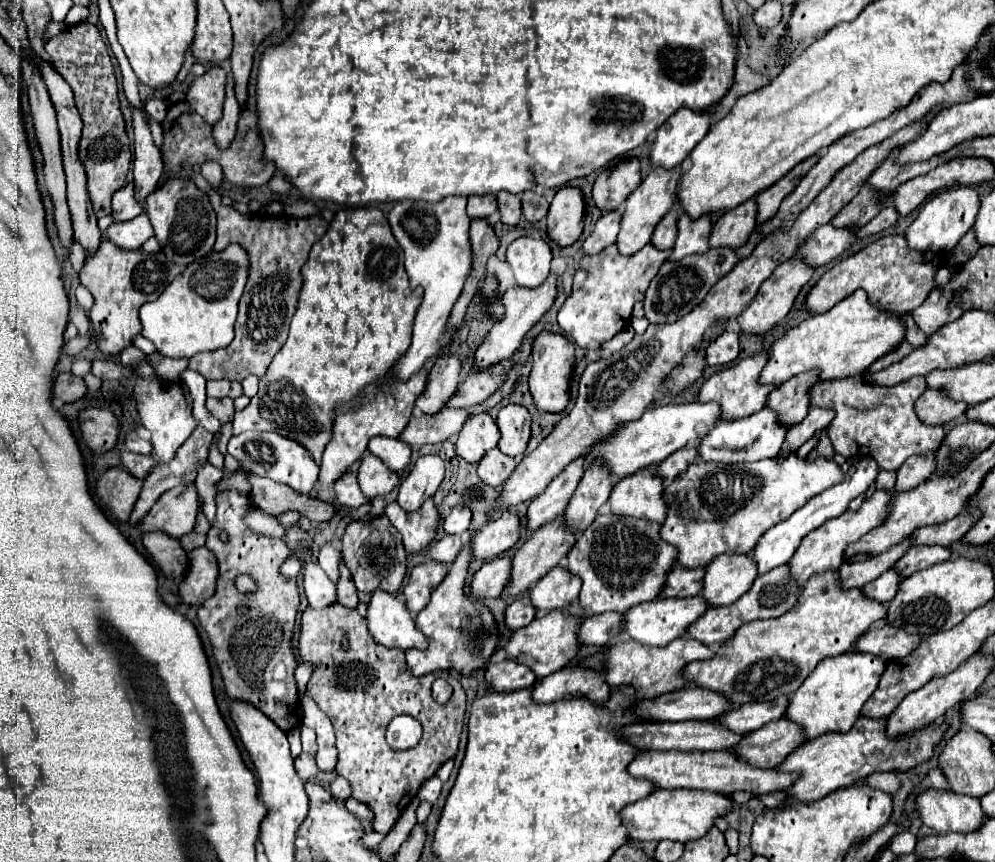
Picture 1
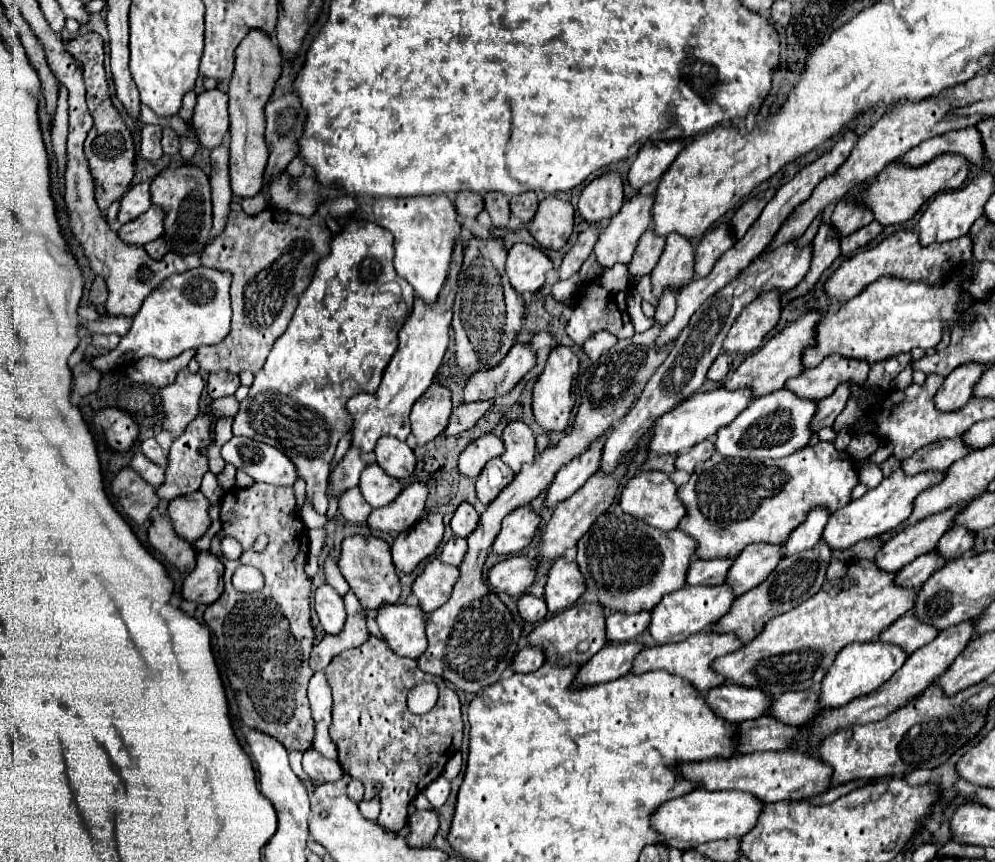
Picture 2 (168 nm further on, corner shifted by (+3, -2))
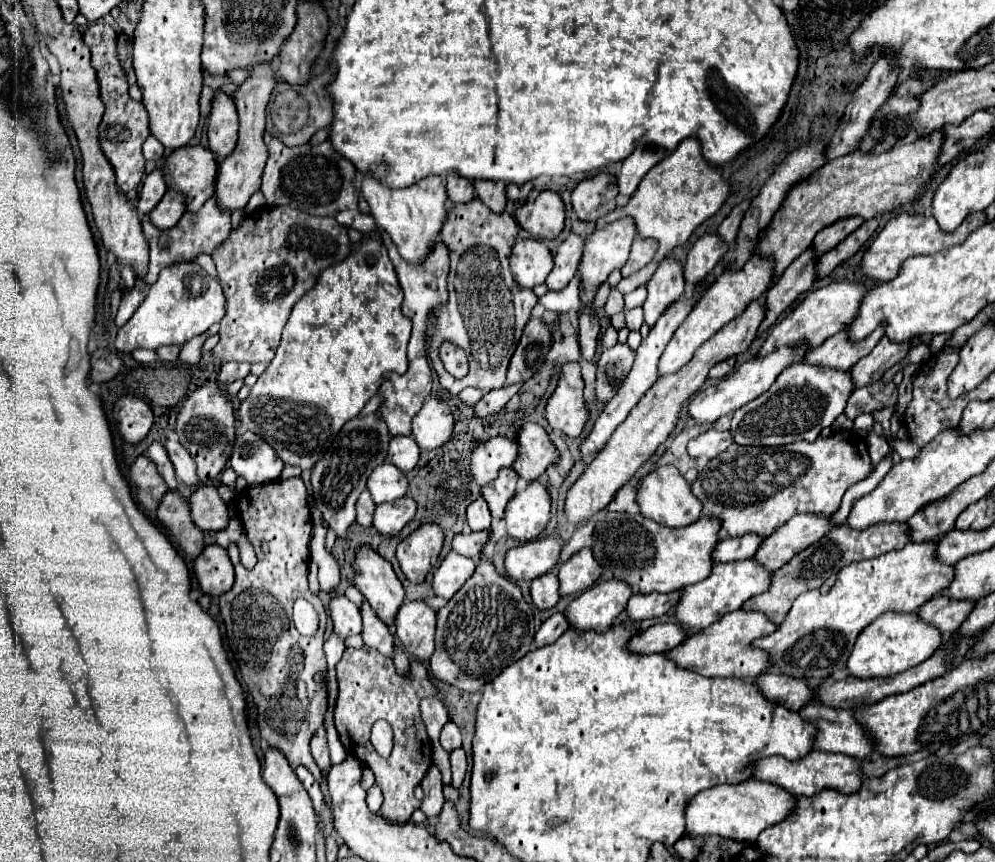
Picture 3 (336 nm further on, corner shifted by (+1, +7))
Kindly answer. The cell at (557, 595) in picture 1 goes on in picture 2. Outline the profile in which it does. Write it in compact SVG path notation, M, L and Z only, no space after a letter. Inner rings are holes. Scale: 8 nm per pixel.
M558 558L548 570L548 582L544 586L544 600L550 612L560 612L572 606L586 590L584 576L576 562L566 562Z

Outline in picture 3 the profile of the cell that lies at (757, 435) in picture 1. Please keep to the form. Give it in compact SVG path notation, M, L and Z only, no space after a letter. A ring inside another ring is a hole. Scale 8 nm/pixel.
M806 361L794 363L794 367L782 371L766 395L760 395L754 403L746 403L746 407L740 407L734 413L730 433L738 445L786 445L794 441L814 441L820 431L830 427L844 411L852 391L854 383L850 371L810 365Z

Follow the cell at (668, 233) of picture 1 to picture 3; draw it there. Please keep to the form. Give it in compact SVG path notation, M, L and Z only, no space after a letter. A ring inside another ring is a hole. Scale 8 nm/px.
M636 239L632 243L632 251L630 251L630 259L626 261L626 265L620 269L622 271L622 277L628 277L636 271L640 271L644 265L648 265L654 257L658 249L658 243L654 243L654 239Z

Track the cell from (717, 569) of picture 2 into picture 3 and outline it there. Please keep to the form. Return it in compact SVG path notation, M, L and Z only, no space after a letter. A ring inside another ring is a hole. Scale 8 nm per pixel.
M760 535L726 537L718 543L718 547L714 551L714 561L726 563L726 561L734 561L734 559L750 559L758 551L762 541L764 541L764 537L760 537Z

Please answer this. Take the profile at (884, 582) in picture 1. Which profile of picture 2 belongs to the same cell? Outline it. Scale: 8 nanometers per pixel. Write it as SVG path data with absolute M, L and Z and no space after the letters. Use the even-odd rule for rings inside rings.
M936 552L922 554L894 574L894 584L900 588L918 588L930 576L932 570L938 570L944 564L944 558L940 558Z

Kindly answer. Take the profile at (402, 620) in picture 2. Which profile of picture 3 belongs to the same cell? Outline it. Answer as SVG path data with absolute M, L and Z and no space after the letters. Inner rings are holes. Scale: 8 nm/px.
M404 601L396 615L396 635L404 649L420 659L428 661L434 653L436 613L424 601Z

